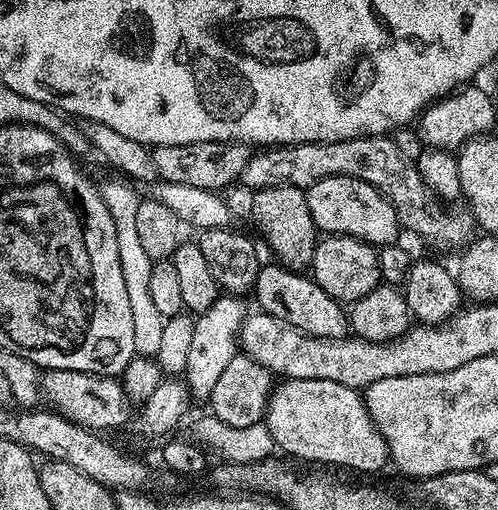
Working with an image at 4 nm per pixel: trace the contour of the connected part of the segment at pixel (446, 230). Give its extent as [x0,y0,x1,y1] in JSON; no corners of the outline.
[239,135,478,251]

